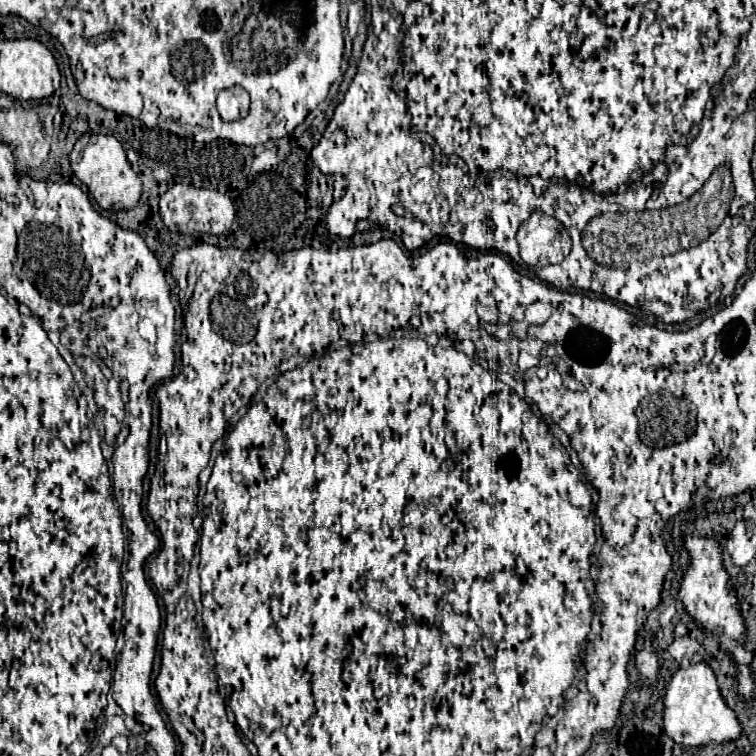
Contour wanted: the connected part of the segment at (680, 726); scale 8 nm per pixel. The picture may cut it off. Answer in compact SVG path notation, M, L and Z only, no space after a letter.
M696 663L688 669L678 669L672 675L664 697L664 729L668 737L686 747L698 747L706 743L736 741L742 733L736 713L726 705L716 675L708 663Z

